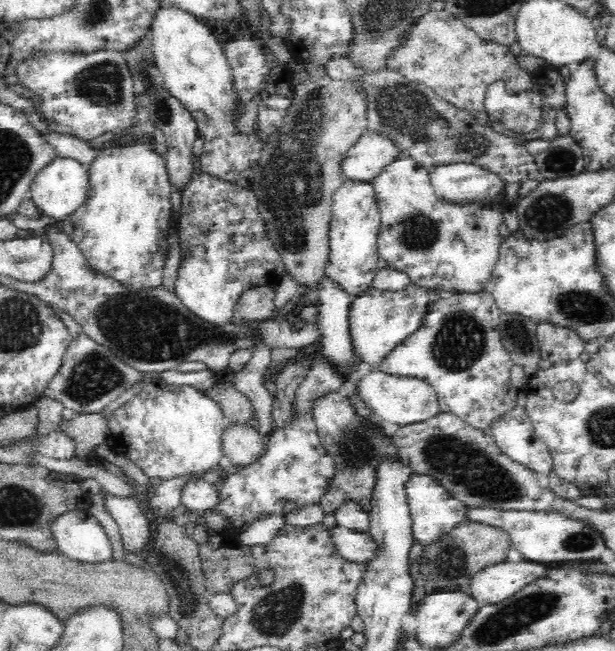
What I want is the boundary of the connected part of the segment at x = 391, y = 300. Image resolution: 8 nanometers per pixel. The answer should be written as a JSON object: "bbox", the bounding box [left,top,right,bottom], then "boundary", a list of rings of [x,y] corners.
{"bbox":[349,282,444,363],"boundary":[[[413,282],[394,290],[370,287],[365,295],[353,300],[350,309],[349,327],[357,355],[367,363],[380,363],[384,354],[419,330],[430,306],[442,295],[444,292],[440,288],[426,288]]]}

